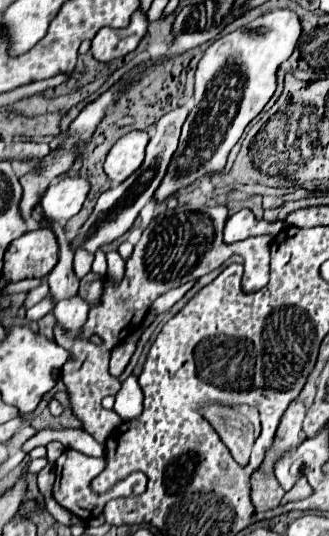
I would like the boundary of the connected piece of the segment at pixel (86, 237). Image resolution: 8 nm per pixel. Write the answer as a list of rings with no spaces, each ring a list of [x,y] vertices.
[[[180,106],[180,108],[164,114],[164,116],[158,120],[158,124],[156,124],[156,128],[154,128],[154,134],[152,134],[152,138],[150,138],[150,142],[148,142],[148,146],[146,146],[146,160],[144,160],[142,166],[140,166],[130,178],[126,178],[122,184],[118,184],[118,186],[106,190],[104,194],[100,194],[94,212],[90,214],[90,218],[86,220],[86,224],[80,228],[78,238],[72,242],[74,248],[84,246],[88,252],[94,254],[100,246],[104,246],[104,244],[120,238],[124,232],[130,230],[130,226],[132,226],[132,222],[136,220],[138,212],[140,212],[142,206],[154,196],[154,192],[158,190],[158,186],[160,186],[160,182],[162,182],[162,178],[164,178],[164,174],[166,174],[166,168],[168,168],[170,160],[172,160],[172,154],[176,152],[178,136],[180,136],[180,130],[182,130],[182,124],[184,124],[188,112],[190,112],[188,106]]]

